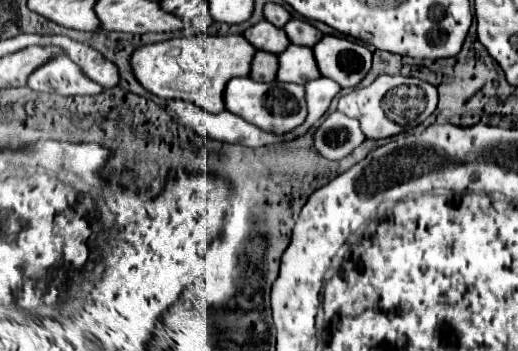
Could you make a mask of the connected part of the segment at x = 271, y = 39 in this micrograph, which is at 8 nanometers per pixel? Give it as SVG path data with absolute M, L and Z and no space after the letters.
M267 20L251 26L243 36L245 36L257 50L265 50L265 52L271 52L271 54L281 54L281 52L291 44L289 38L285 36L285 30L273 26L273 24L267 22Z

